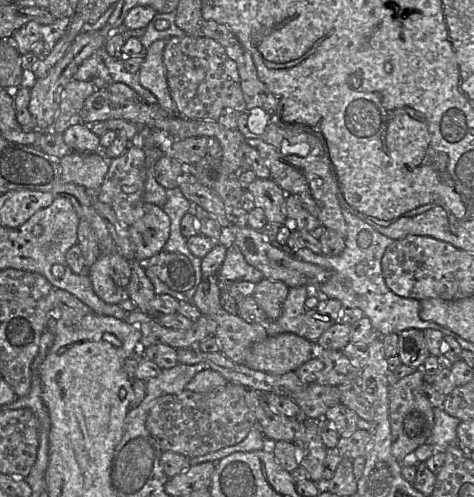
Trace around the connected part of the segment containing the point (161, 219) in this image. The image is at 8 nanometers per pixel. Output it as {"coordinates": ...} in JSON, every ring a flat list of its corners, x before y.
{"coordinates":[[145,203,144,215,129,226,136,247,136,258,146,262,163,250,170,235,170,218,162,207]]}

